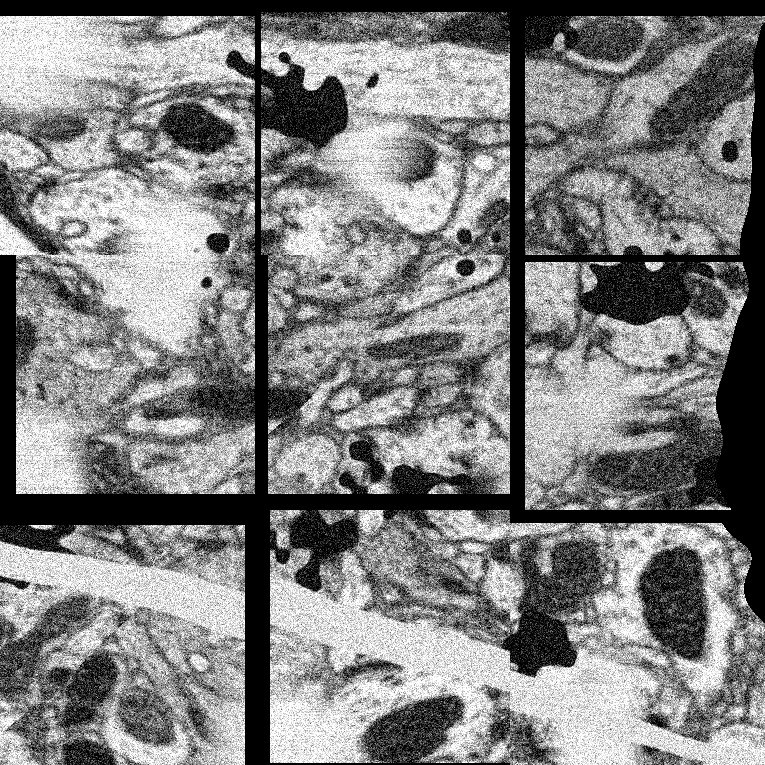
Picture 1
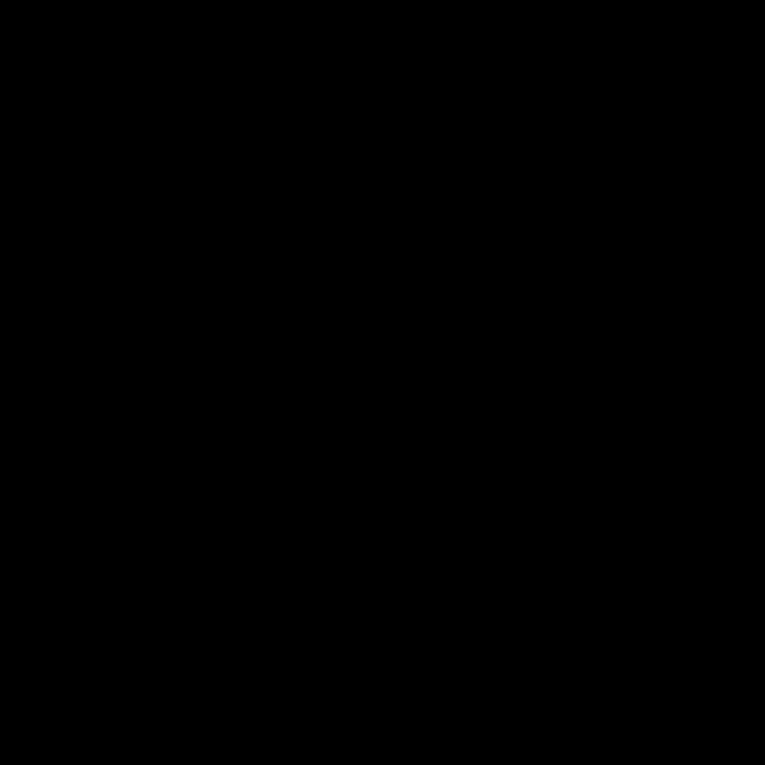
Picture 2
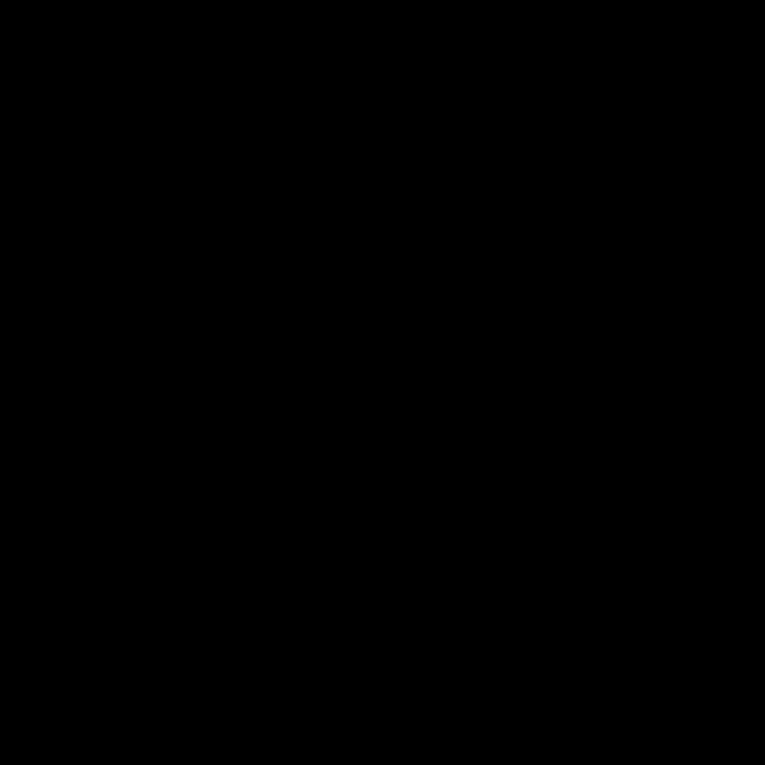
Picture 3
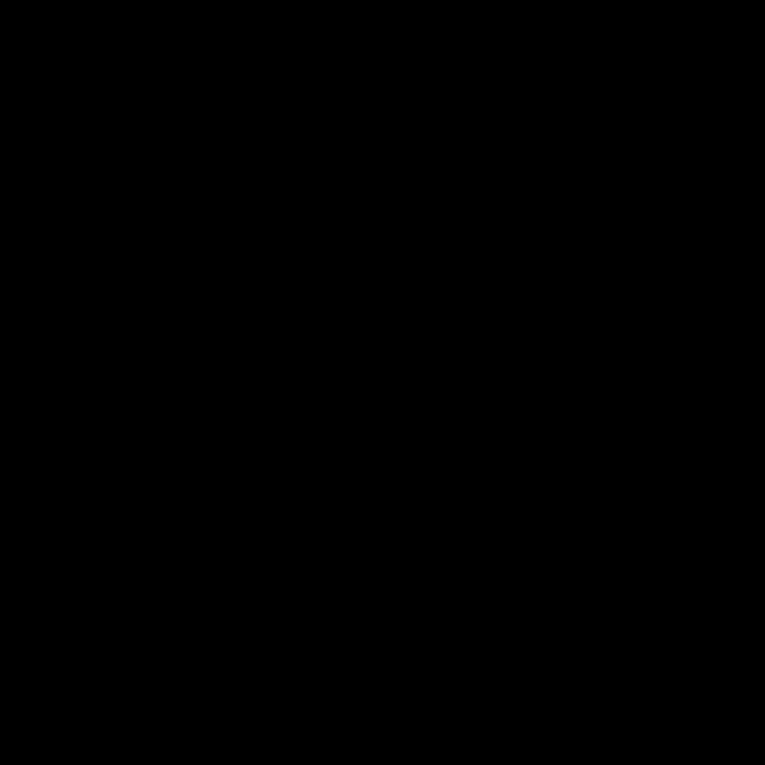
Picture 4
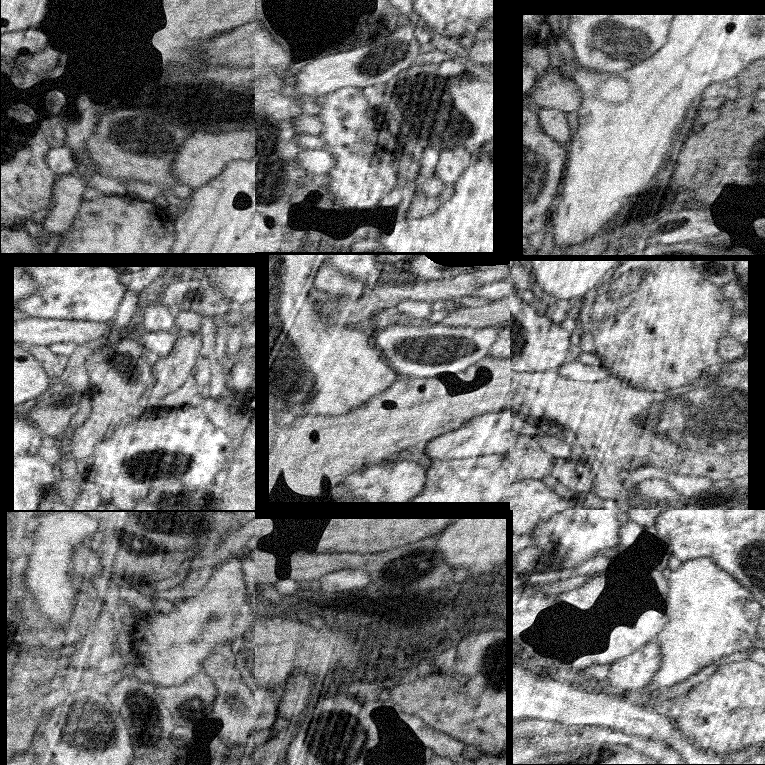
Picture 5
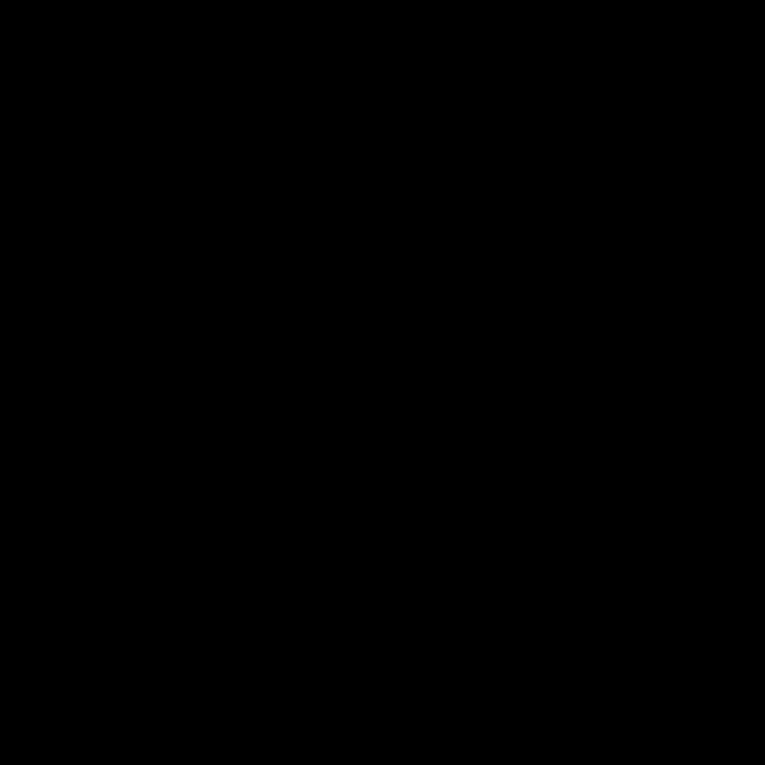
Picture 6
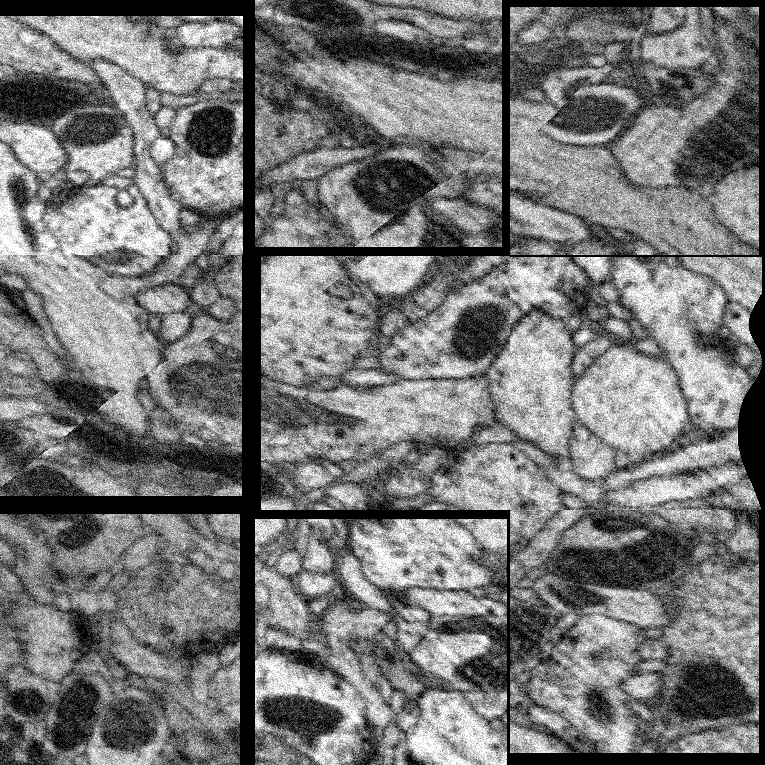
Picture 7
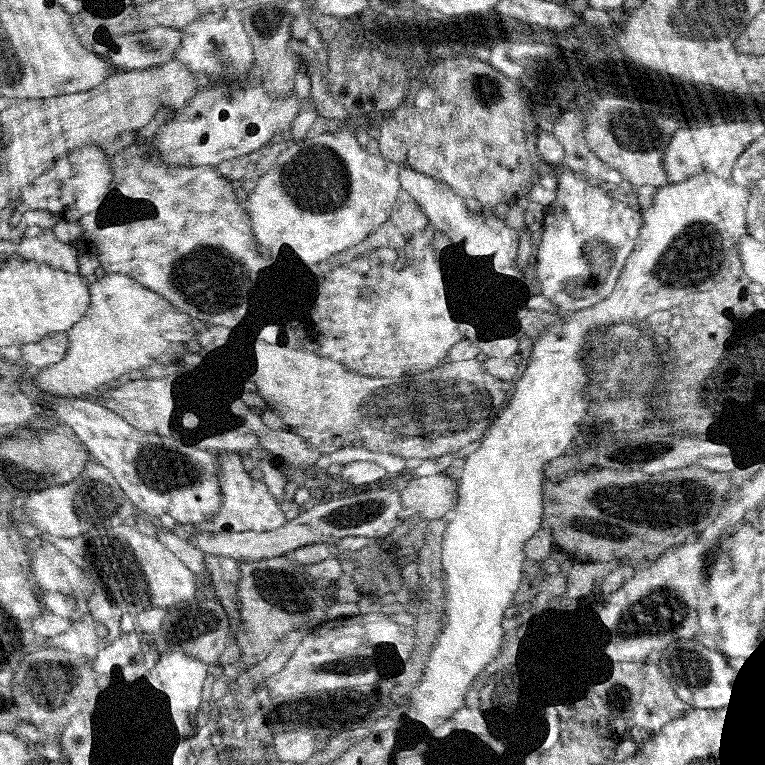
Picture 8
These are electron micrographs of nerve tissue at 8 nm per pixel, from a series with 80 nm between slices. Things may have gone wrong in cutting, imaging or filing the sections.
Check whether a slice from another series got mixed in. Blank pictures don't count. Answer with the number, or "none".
none

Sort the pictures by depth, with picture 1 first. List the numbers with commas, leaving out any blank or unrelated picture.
1, 7, 5, 8

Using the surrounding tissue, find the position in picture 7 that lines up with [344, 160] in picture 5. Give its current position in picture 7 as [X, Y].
[601, 682]

